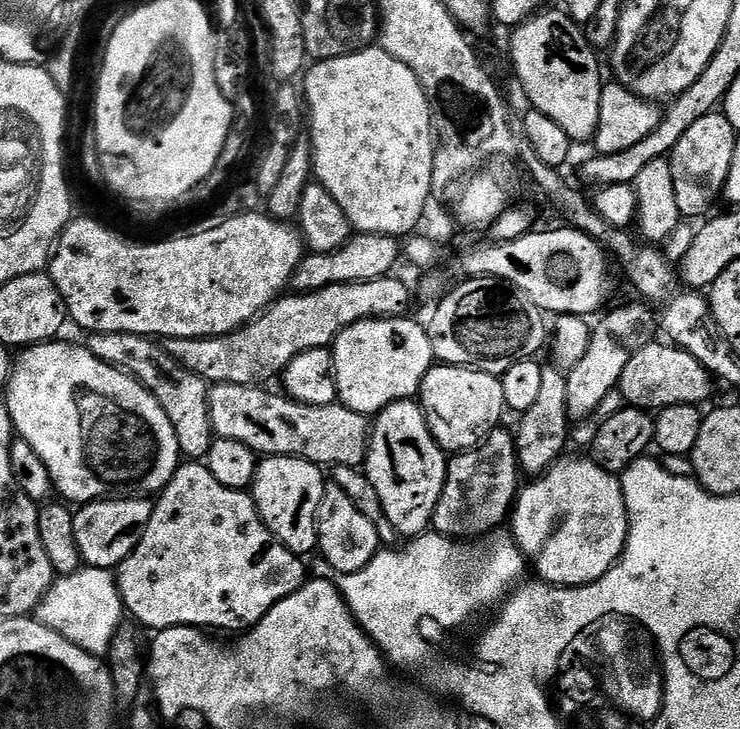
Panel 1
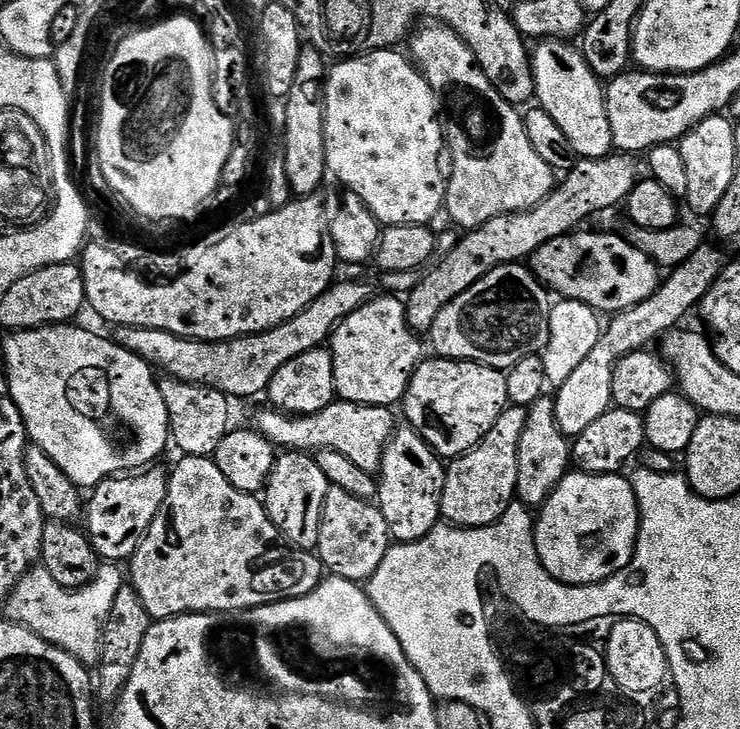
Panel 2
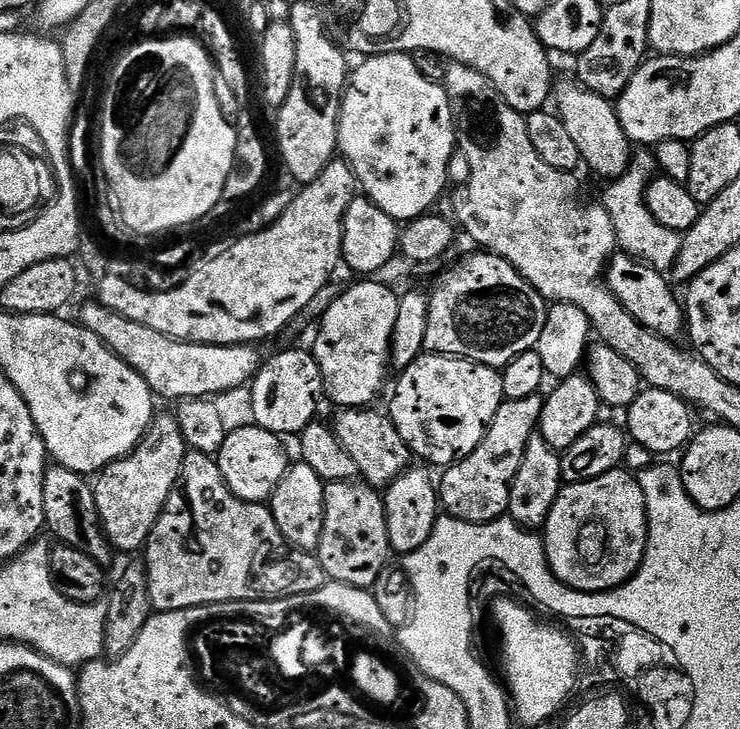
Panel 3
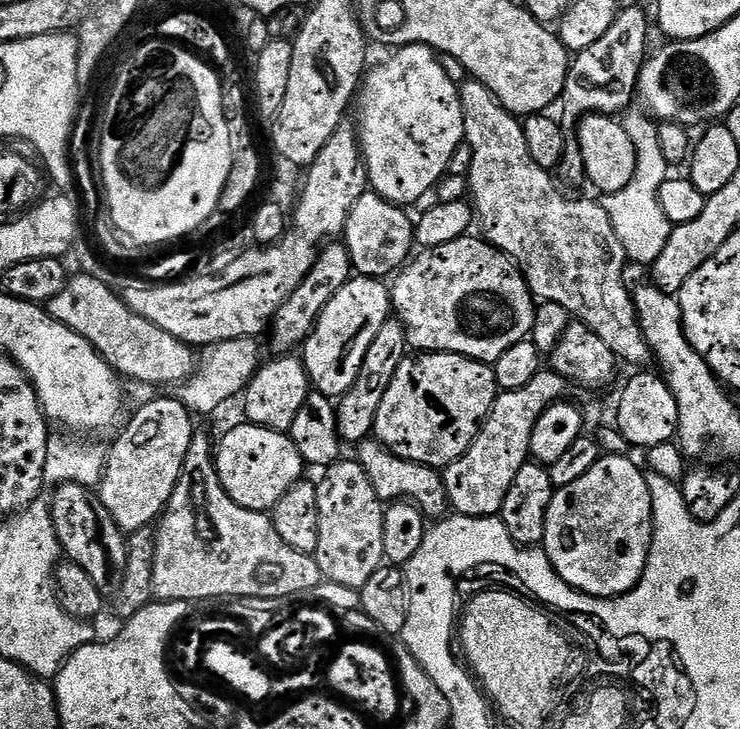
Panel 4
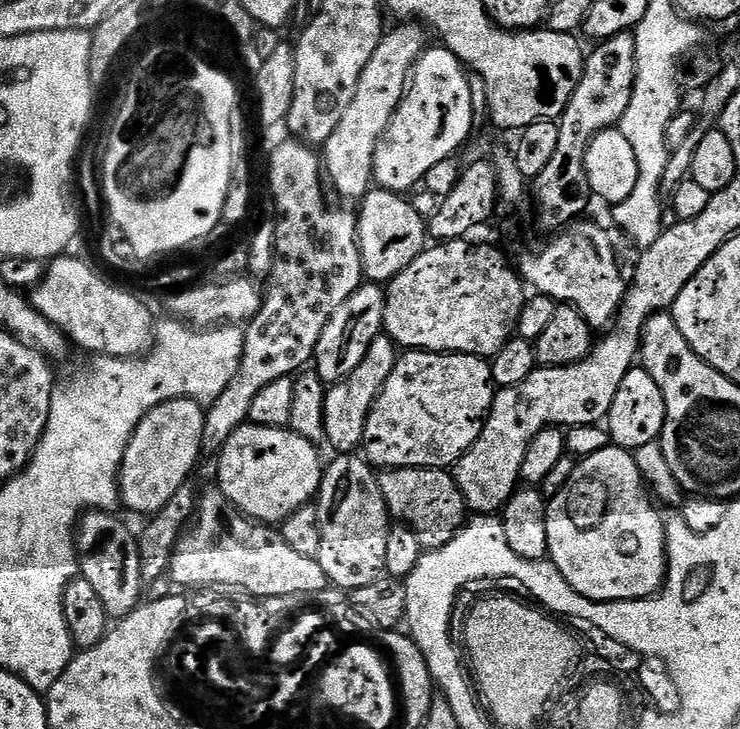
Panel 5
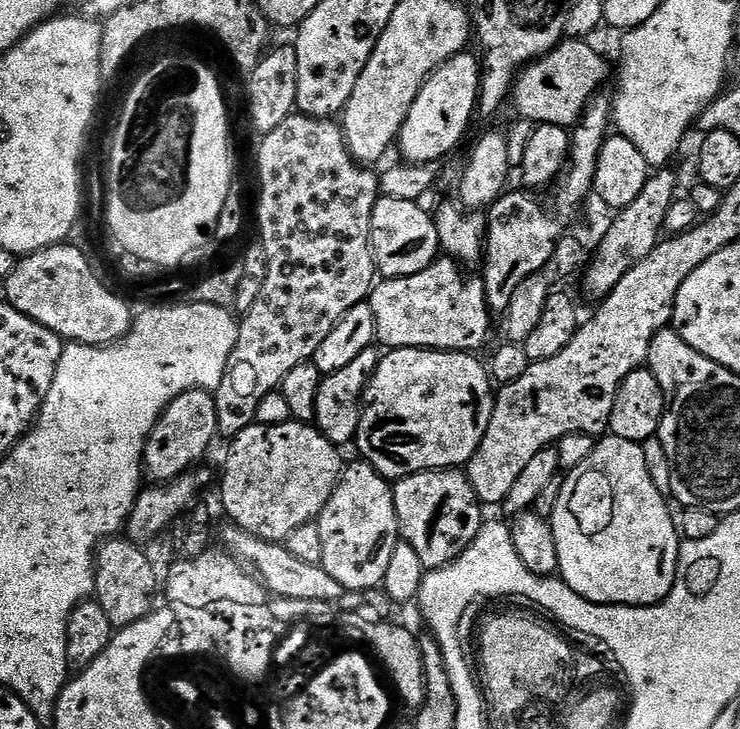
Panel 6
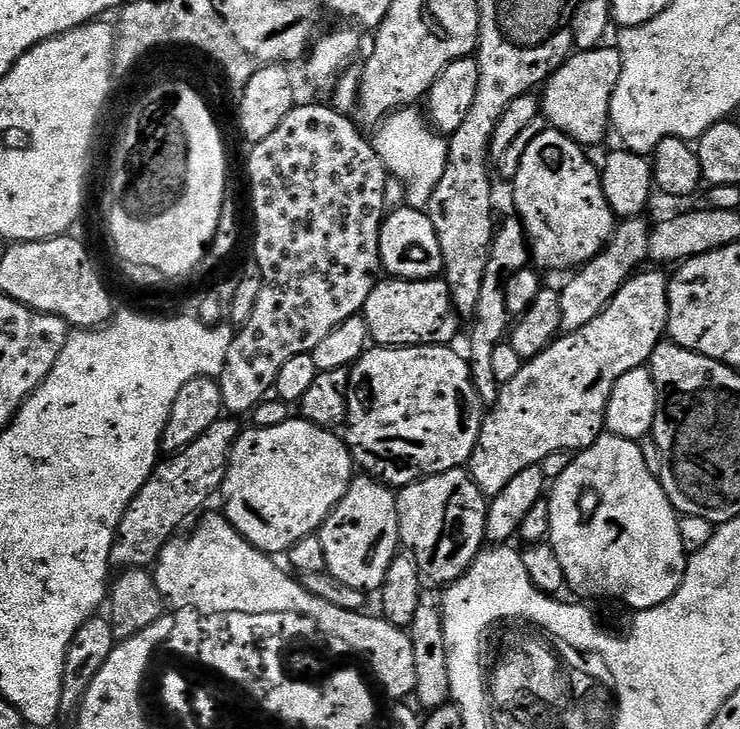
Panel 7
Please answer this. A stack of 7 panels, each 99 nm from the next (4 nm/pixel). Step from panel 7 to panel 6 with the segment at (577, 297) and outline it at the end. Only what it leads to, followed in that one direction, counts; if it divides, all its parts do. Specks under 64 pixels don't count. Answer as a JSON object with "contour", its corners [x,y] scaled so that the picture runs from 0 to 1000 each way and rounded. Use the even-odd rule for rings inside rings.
{"contour":[[[905,232],[882,235],[876,243],[876,252],[868,255],[868,266],[862,266],[862,272],[857,272],[851,283],[836,287],[828,295],[828,309],[820,317],[819,326],[814,328],[800,357],[786,373],[789,401],[801,406],[801,413],[818,412],[830,392],[835,392],[835,387],[841,387],[841,381],[846,381],[846,376],[851,376],[851,370],[857,370],[857,365],[862,365],[862,359],[868,359],[868,354],[873,354],[873,348],[878,348],[878,343],[884,343],[884,337],[892,333],[892,317],[903,302],[903,289],[914,269],[914,239]]]}

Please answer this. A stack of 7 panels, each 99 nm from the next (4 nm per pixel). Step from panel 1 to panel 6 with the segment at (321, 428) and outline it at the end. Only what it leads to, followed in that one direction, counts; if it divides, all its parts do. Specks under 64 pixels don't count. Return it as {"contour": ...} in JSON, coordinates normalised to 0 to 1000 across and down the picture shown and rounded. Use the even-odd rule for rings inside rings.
{"contour":[[[591,645],[546,653],[534,660],[530,682],[541,723],[541,741],[559,749],[559,754],[564,757],[565,765],[570,765],[570,776],[576,782],[601,779],[604,774],[615,771],[632,753],[635,743],[641,743],[641,738],[649,731],[650,719],[657,713],[655,698],[651,695],[649,684],[641,678],[631,652],[622,645]]]}

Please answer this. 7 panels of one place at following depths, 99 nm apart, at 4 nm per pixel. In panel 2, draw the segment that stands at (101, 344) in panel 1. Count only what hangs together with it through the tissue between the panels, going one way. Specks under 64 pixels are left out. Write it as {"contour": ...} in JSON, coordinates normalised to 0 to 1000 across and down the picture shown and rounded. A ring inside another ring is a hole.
{"contour":[[[220,517],[215,523],[216,539],[220,550],[224,551],[227,568],[228,599],[234,610],[245,619],[247,624],[265,627],[288,627],[299,604],[308,595],[305,584],[308,545],[297,536],[289,536],[276,528],[246,525],[243,521],[236,521],[232,517]]]}

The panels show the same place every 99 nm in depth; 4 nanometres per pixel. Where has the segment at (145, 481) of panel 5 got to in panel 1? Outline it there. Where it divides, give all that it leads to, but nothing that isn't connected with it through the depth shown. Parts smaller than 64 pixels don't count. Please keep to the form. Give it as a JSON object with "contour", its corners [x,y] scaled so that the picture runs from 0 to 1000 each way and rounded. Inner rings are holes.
{"contour":[[[147,683],[109,691],[100,702],[100,738],[105,743],[109,770],[120,779],[161,781],[162,772],[186,749],[195,724],[205,709],[207,687],[200,683]]]}

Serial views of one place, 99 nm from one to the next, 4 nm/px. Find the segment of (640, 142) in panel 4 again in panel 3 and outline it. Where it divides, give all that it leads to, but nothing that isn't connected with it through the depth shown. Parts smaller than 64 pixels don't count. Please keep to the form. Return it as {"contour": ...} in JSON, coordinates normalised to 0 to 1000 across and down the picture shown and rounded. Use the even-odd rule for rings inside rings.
{"contour":[[[865,206],[854,215],[854,224],[849,235],[831,243],[827,252],[816,263],[814,278],[819,294],[824,294],[824,305],[830,305],[834,336],[847,350],[858,351],[859,355],[877,362],[880,368],[888,368],[895,374],[901,374],[914,362],[922,333],[920,320],[895,310],[878,294],[876,278],[870,270],[876,263],[876,251],[882,247],[888,235],[888,224],[882,210],[876,206]]]}

